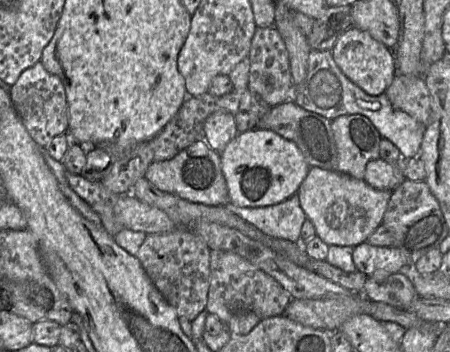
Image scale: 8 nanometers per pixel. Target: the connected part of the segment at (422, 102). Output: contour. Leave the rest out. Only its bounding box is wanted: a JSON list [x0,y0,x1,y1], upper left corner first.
[385,73,431,126]

